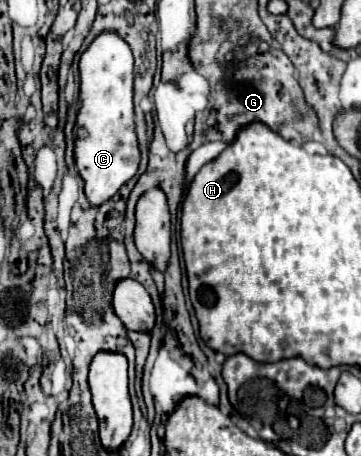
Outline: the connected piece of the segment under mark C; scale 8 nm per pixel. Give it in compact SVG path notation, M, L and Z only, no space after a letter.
M102 31L80 57L80 99L82 99L82 109L78 113L76 127L74 127L76 169L78 169L80 177L86 183L84 193L88 197L90 205L104 203L126 181L130 181L138 173L140 147L138 147L138 137L136 137L136 129L134 129L132 95L134 95L134 55L132 55L132 49L124 41L124 37L120 37L116 31Z

